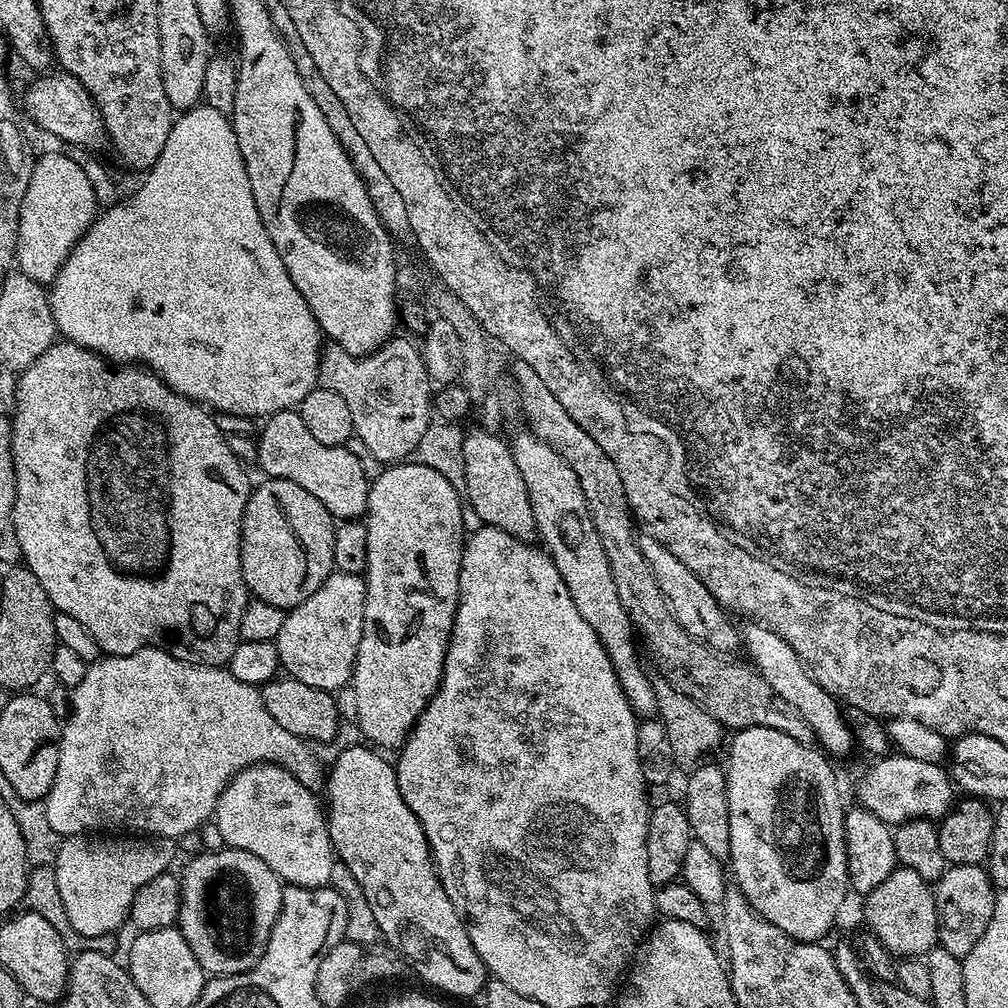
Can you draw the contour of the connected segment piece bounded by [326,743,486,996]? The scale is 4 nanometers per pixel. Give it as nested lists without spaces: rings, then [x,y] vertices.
[[[355,744],[344,749],[341,756],[330,766],[326,776],[326,819],[328,836],[338,860],[350,868],[350,873],[358,880],[358,885],[366,894],[370,907],[374,910],[375,921],[380,927],[380,935],[404,956],[428,984],[449,992],[452,996],[472,996],[483,993],[486,983],[486,969],[474,942],[470,942],[468,925],[459,910],[450,902],[446,890],[440,884],[440,876],[432,863],[432,852],[428,849],[428,839],[414,818],[414,810],[406,806],[398,790],[398,778],[391,759],[379,756],[379,751]]]

